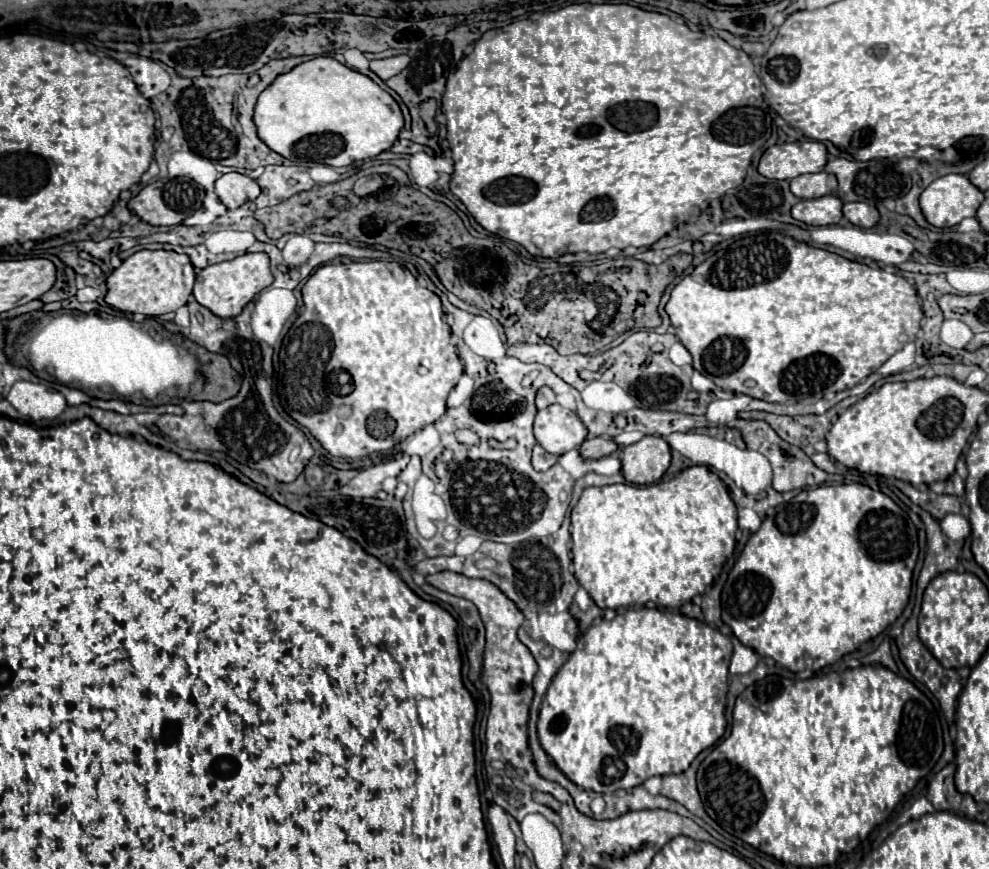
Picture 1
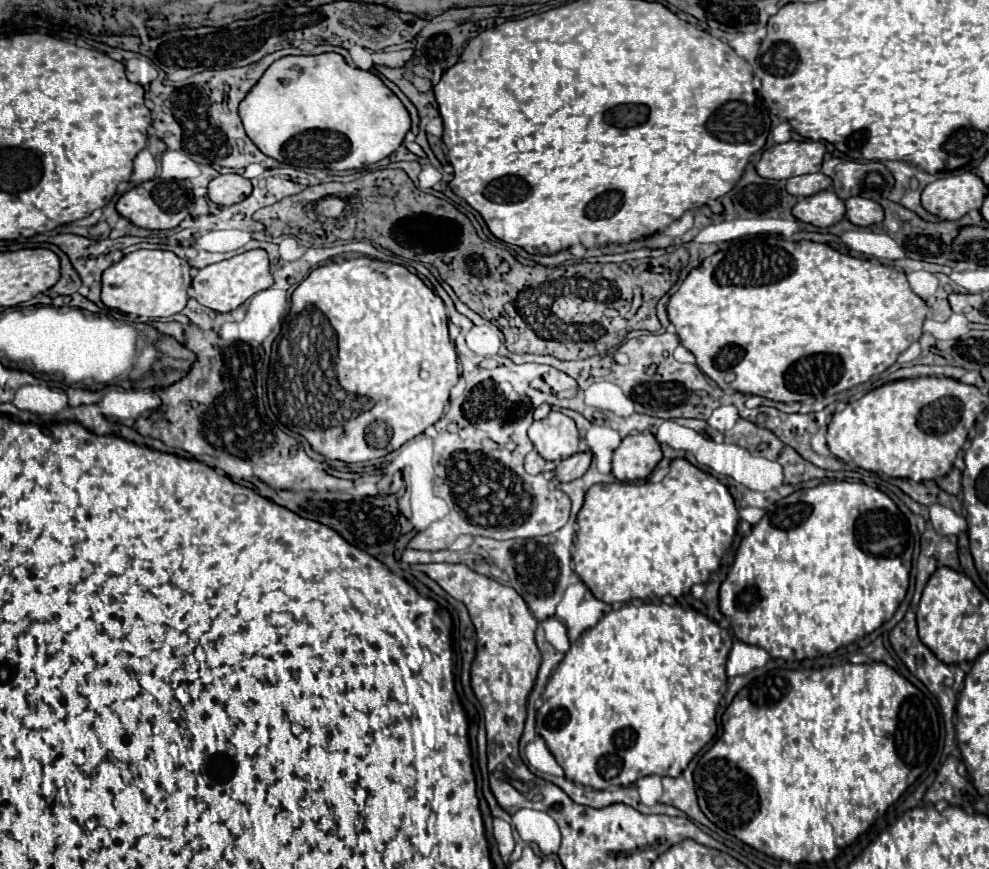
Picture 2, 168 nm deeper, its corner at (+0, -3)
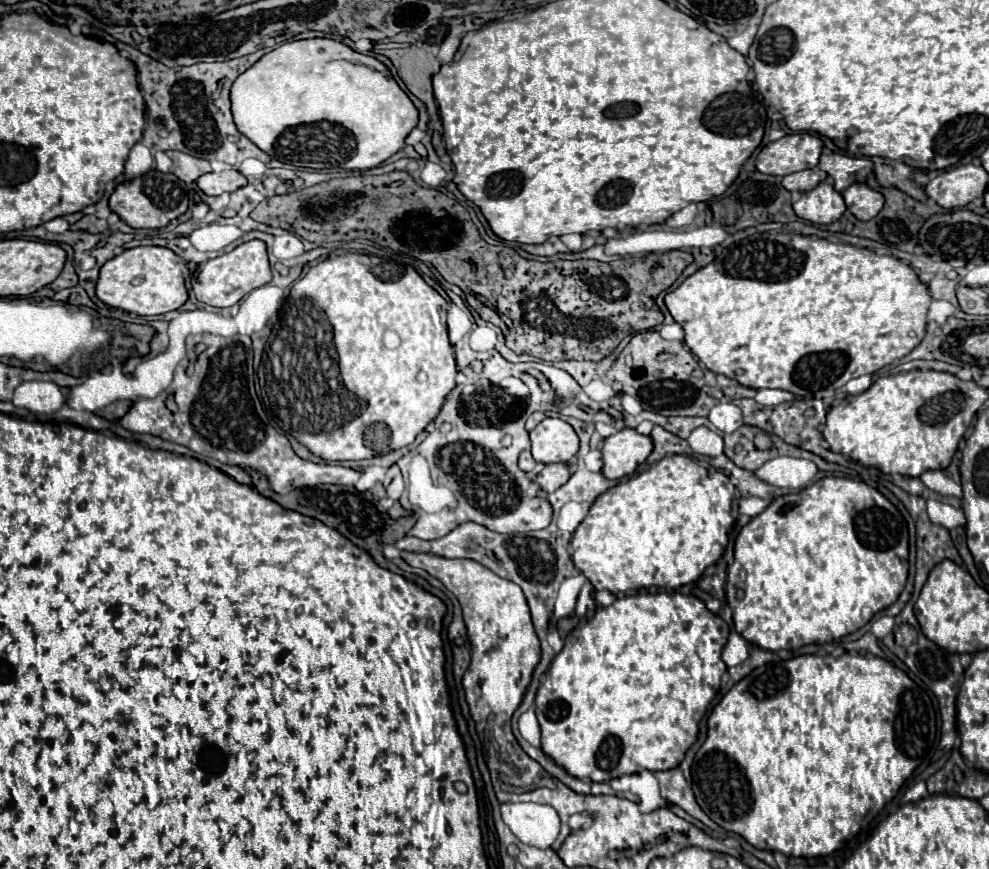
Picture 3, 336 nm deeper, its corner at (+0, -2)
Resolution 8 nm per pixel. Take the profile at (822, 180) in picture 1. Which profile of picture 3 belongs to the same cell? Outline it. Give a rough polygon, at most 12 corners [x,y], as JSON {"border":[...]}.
{"border":[[808,168],[784,176],[790,192],[806,192],[824,180],[820,168]]}

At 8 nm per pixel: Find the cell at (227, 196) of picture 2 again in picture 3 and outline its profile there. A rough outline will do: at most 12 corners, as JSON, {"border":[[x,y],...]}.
{"border":[[234,168],[208,172],[196,180],[208,196],[220,196],[246,186]]}

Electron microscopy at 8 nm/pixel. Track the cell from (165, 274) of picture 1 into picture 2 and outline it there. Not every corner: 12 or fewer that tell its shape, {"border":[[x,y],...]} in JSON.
{"border":[[134,251],[104,271],[102,303],[133,323],[188,303],[188,262]]}

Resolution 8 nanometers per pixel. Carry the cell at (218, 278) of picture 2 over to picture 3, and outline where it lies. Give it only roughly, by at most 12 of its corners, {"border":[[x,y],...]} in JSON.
{"border":[[262,240],[200,264],[192,278],[208,306],[234,306],[272,280]]}

